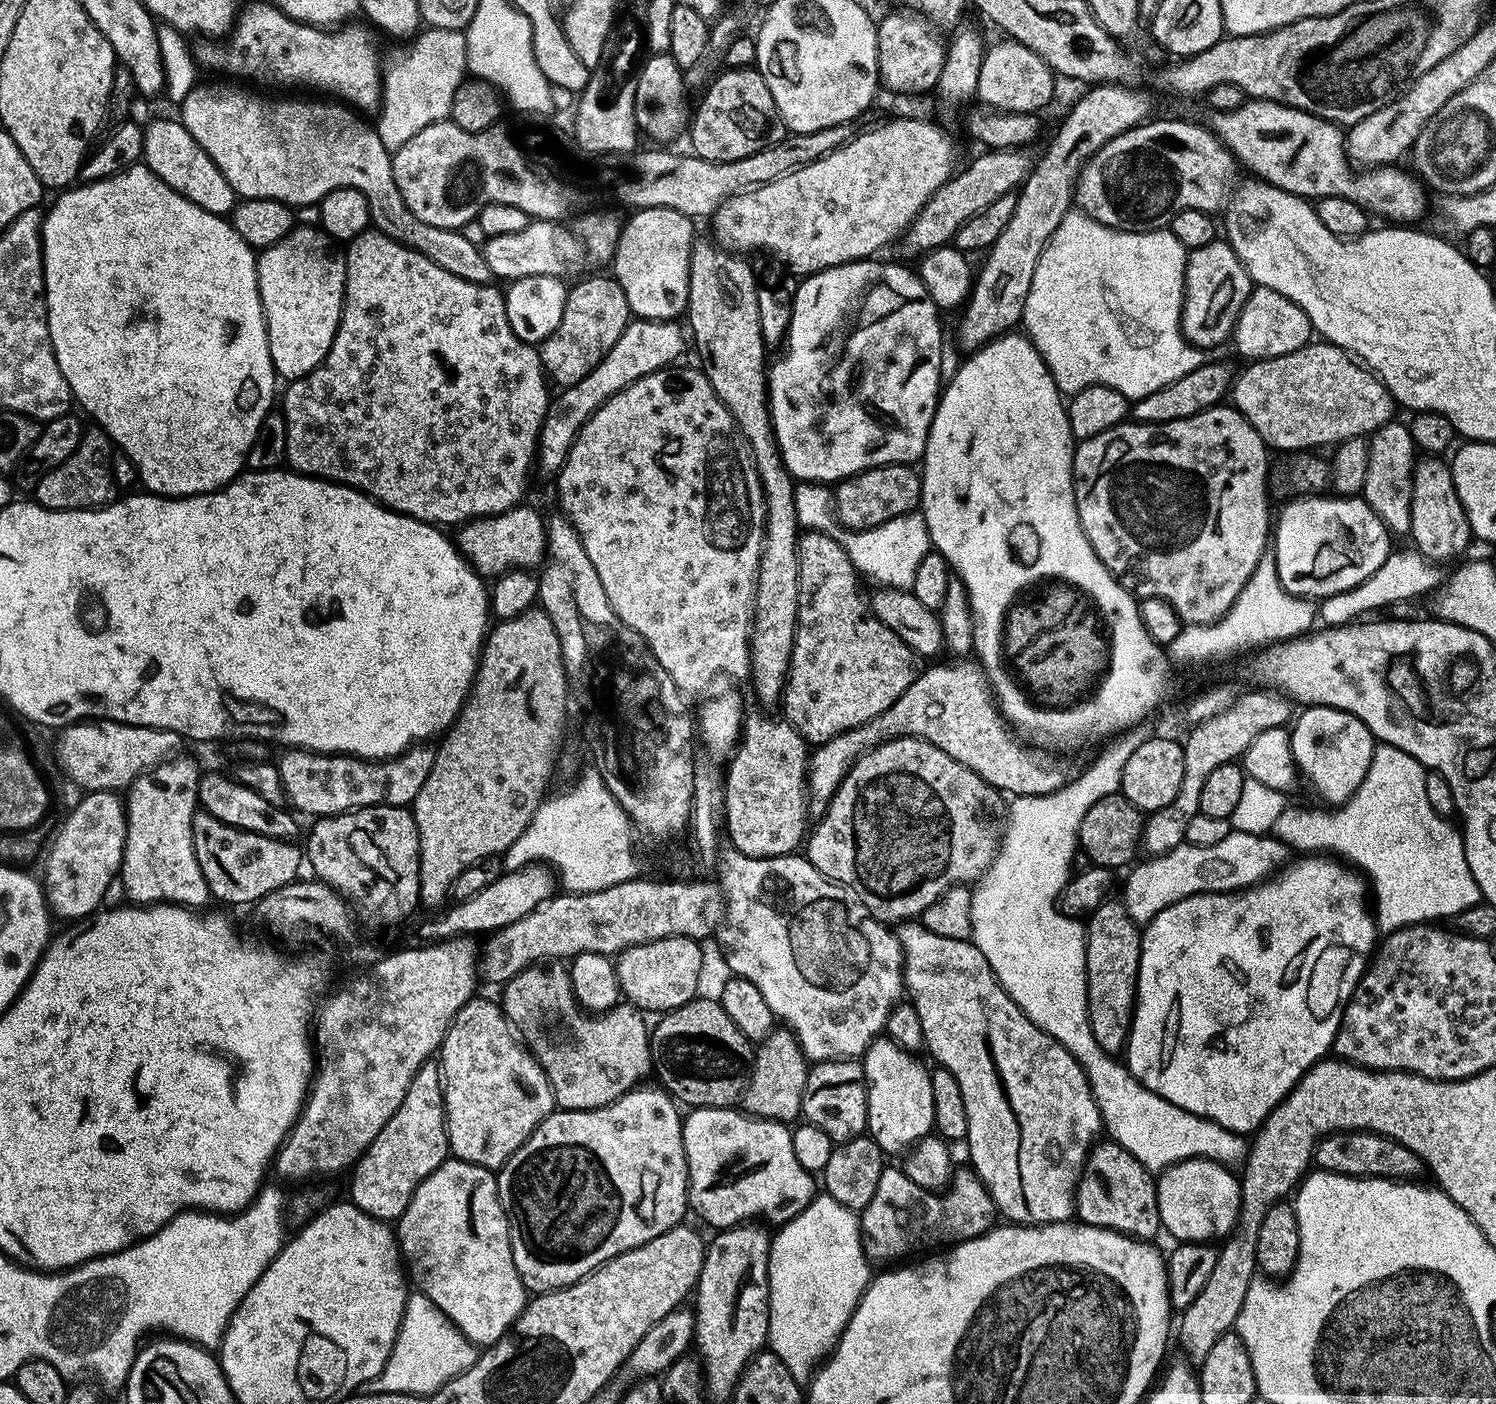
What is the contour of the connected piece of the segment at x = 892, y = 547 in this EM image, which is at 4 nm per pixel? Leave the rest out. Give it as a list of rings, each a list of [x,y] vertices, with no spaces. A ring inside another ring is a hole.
[[[919,511],[907,512],[905,516],[881,524],[875,529],[874,534],[868,530],[861,531],[859,535],[852,530],[845,531],[843,534],[845,535],[842,536],[843,546],[851,554],[852,563],[857,569],[865,577],[873,576],[874,579],[880,580],[876,582],[881,585],[894,588],[911,589],[918,564],[930,551],[928,527]],[[856,547],[860,547],[857,552],[855,552]]]

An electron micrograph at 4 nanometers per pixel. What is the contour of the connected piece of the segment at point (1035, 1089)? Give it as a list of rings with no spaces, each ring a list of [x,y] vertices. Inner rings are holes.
[[[904,922],[899,925],[898,939],[900,949],[904,955],[904,986],[907,989],[907,999],[914,1006],[918,1014],[918,1022],[922,1022],[924,1035],[924,1048],[926,1052],[936,1059],[935,1063],[952,1074],[962,1092],[962,1102],[966,1106],[966,1126],[968,1135],[968,1156],[972,1159],[971,1171],[986,1186],[990,1198],[996,1203],[996,1211],[1005,1221],[1016,1226],[1039,1226],[1041,1224],[1063,1224],[1073,1219],[1076,1210],[1076,1185],[1080,1183],[1080,1175],[1084,1173],[1084,1166],[1088,1163],[1090,1149],[1097,1143],[1102,1132],[1100,1111],[1094,1102],[1094,1094],[1088,1085],[1088,1076],[1083,1066],[1063,1048],[1058,1041],[1051,1040],[1049,1036],[1006,994],[1004,987],[996,981],[996,975],[990,970],[990,962],[973,944],[971,939],[959,940],[958,938],[942,937],[941,934],[932,933],[922,922]]]

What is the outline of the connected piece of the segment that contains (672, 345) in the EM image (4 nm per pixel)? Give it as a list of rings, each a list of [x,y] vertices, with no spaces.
[[[629,319],[622,338],[610,346],[610,354],[606,354],[606,358],[602,358],[602,362],[598,362],[598,366],[594,366],[586,378],[582,378],[582,382],[574,382],[574,386],[569,388],[560,388],[557,396],[555,393],[551,397],[546,418],[542,422],[540,440],[536,443],[534,464],[538,472],[540,468],[542,475],[555,477],[566,462],[582,426],[605,402],[638,378],[672,366],[684,352],[684,336],[686,340],[685,329],[680,329],[678,325],[671,320]]]

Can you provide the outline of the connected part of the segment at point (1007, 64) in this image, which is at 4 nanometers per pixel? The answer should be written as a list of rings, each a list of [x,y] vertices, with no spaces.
[[[1000,38],[997,44],[989,43],[987,45],[978,75],[978,86],[975,99],[979,101],[983,107],[1001,113],[1036,114],[1041,111],[1039,108],[1044,108],[1051,102],[1052,91],[1055,90],[1056,83],[1058,83],[1058,80],[1053,73],[1052,67],[1040,58],[1034,50],[1030,50],[1014,39]]]

